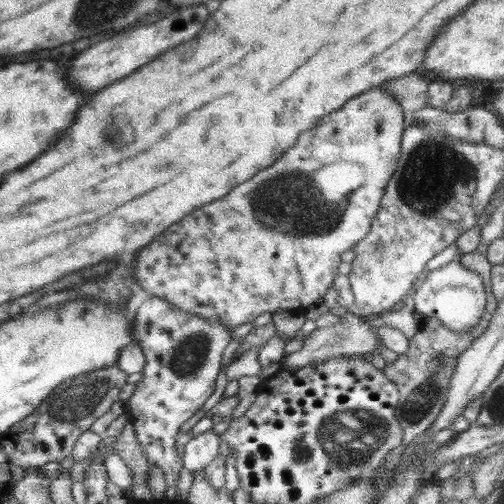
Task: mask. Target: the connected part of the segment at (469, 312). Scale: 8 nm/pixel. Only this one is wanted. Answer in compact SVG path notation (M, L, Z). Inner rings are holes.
M454 258L452 262L448 262L437 271L430 271L423 275L415 286L412 297L415 312L422 313L428 318L432 316L448 330L456 332L466 332L482 322L487 304L482 278L476 272L464 268L459 258Z

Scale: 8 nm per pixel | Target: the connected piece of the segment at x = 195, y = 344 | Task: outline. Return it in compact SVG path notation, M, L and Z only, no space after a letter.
M156 296L144 300L132 325L132 338L144 353L146 366L125 408L149 466L160 467L167 486L176 485L178 472L183 467L174 447L176 436L180 426L194 416L214 392L224 348L233 340L232 330L218 320L186 314L178 306Z

